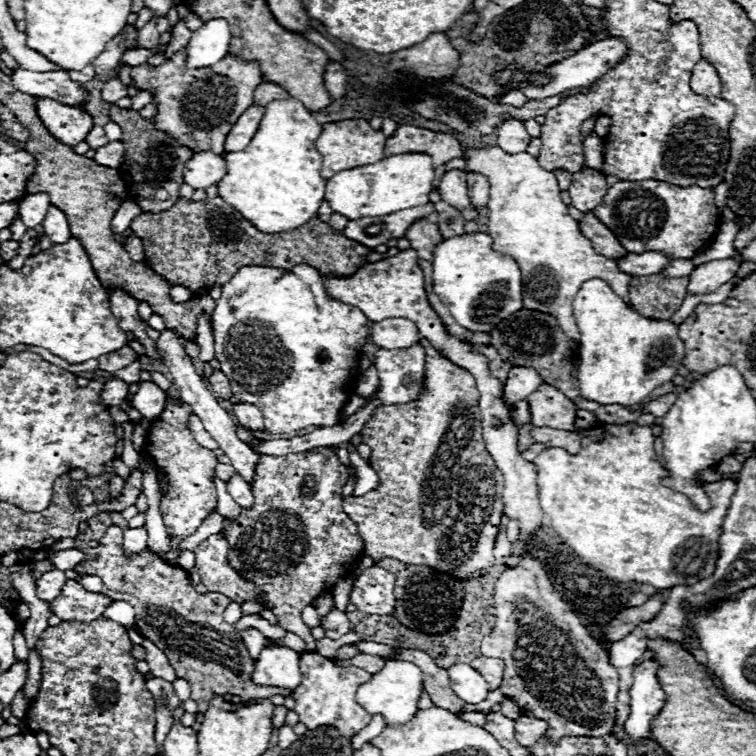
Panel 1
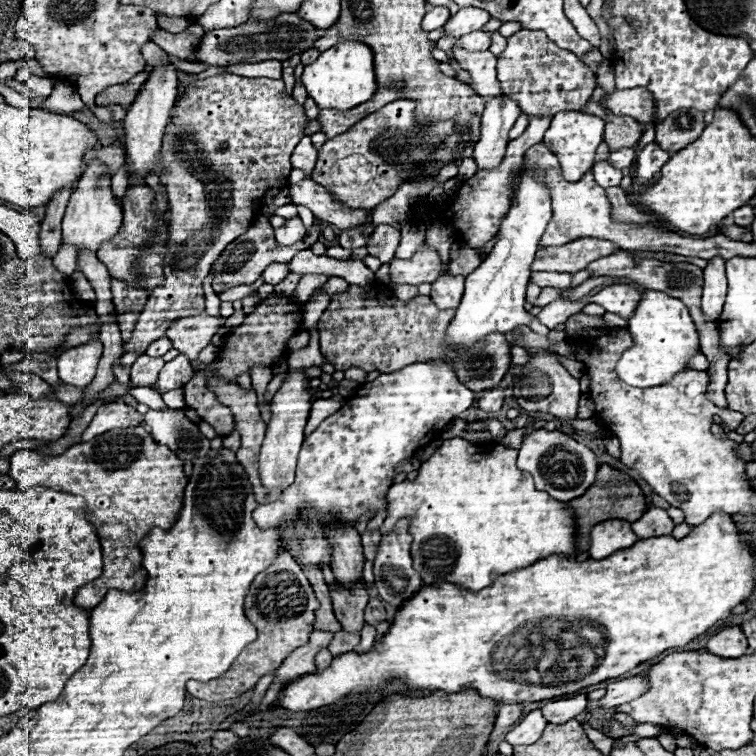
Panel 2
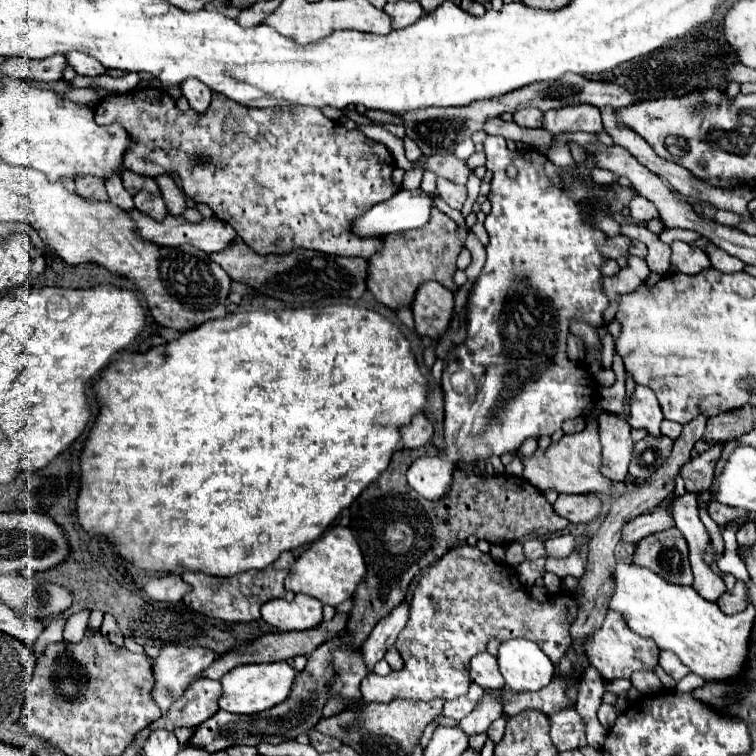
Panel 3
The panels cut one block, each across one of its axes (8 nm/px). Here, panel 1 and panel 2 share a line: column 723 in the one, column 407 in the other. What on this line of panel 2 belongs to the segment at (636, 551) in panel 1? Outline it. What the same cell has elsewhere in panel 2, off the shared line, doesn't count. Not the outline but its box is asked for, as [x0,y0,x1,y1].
[380,438,576,592]

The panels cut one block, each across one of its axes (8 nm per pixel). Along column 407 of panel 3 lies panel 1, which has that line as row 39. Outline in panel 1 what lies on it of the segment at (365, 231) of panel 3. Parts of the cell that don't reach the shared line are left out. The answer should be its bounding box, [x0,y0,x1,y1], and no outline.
[188,20,230,68]

